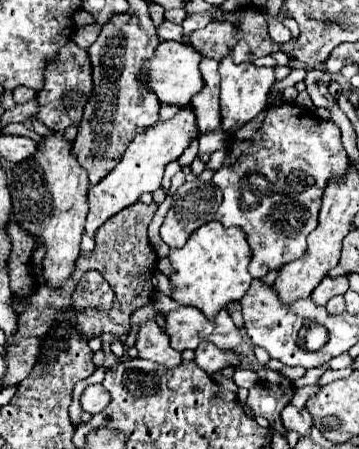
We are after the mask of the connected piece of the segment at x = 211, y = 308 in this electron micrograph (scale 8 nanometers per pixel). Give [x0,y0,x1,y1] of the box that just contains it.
[168,220,252,322]

